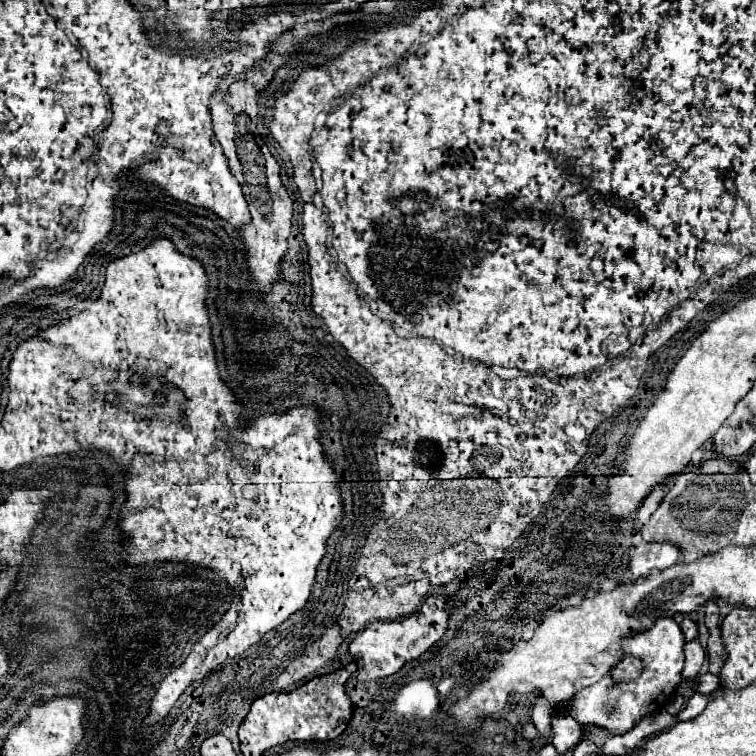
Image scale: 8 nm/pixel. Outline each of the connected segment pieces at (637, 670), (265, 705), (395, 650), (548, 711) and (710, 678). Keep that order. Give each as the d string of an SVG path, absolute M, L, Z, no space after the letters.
M624 657L612 669L612 675L616 681L630 681L630 679L636 679L640 673L642 673L642 663L640 659L634 659L634 657Z
M356 663L328 673L326 677L316 677L290 693L268 693L256 699L250 713L240 725L242 749L248 755L262 755L266 749L286 743L286 741L330 741L336 739L350 723L354 705L346 695L346 681L356 671Z
M434 593L424 601L420 613L412 613L410 617L404 617L400 621L374 621L374 623L370 623L350 643L350 655L354 655L354 659L362 665L358 679L372 681L372 679L394 675L404 663L426 653L448 629L448 617L450 617L450 613L446 609L446 599L438 593Z
M540 697L533 707L532 721L537 730L543 735L550 735L553 709L544 697Z
M712 673L700 675L700 677L696 679L696 685L694 685L694 689L696 689L698 693L702 693L702 695L710 695L716 687L720 687L720 679L718 679L718 675L712 675Z

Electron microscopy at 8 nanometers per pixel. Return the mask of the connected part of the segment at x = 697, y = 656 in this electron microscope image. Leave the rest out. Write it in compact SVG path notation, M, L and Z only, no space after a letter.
M694 639L694 641L688 641L686 643L686 667L684 667L684 677L696 677L702 669L702 663L706 659L706 653L704 653L704 647L700 643L700 639Z

